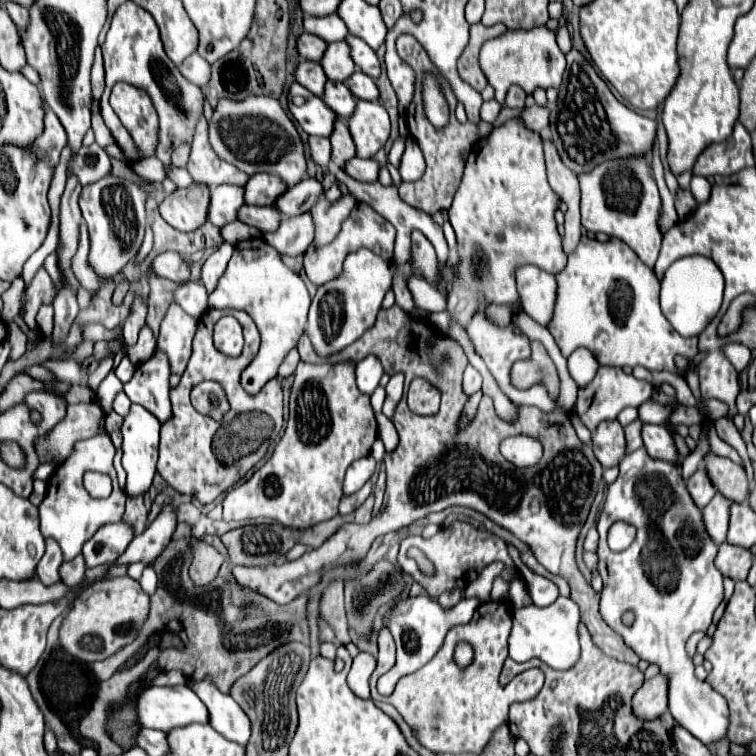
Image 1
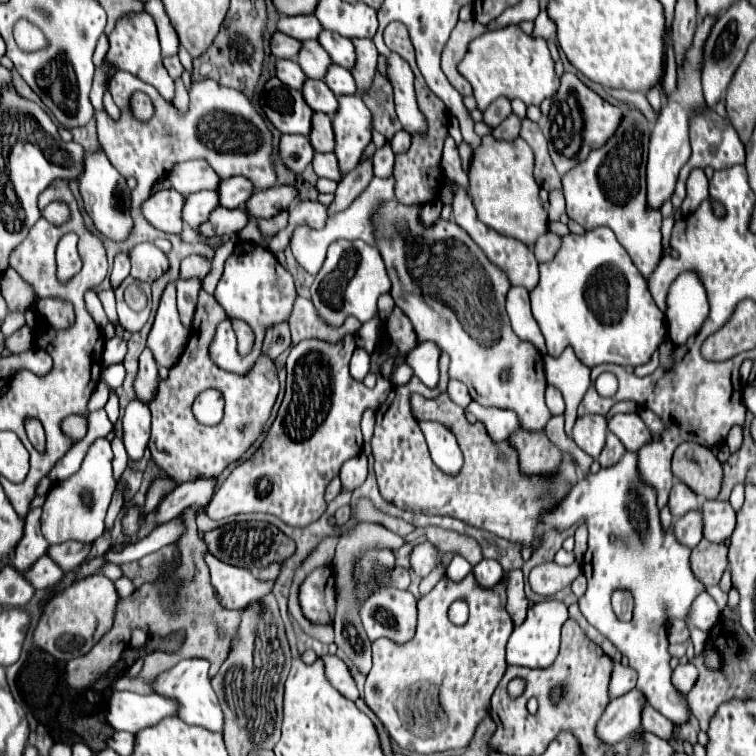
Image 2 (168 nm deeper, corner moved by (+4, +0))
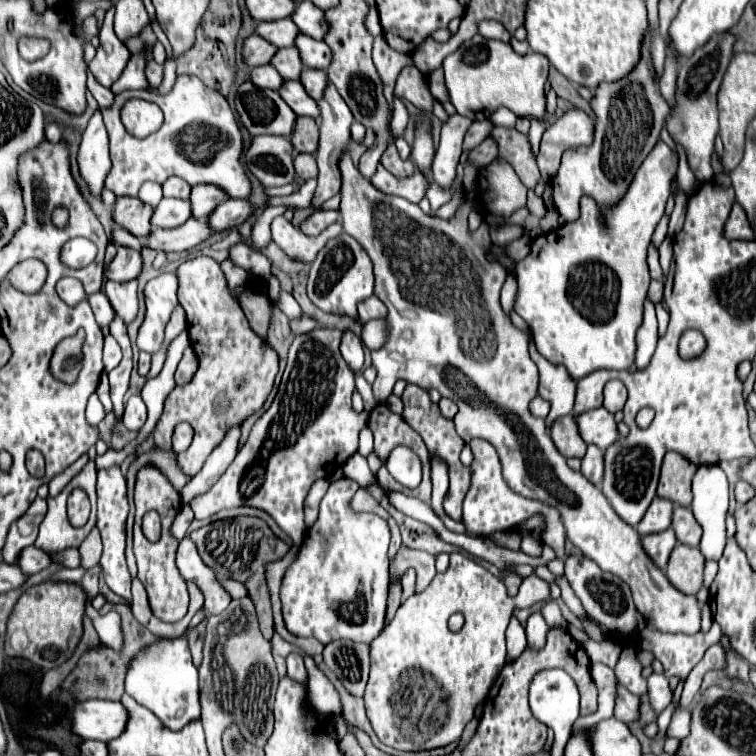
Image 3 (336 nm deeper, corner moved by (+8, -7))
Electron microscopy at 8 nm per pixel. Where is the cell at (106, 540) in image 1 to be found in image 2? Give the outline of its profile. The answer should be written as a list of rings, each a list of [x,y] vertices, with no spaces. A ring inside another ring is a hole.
[[[66,541],[62,545],[52,545],[48,549],[48,555],[68,573],[86,561],[86,557],[90,555],[90,549],[92,549],[92,543],[88,545],[78,541]]]

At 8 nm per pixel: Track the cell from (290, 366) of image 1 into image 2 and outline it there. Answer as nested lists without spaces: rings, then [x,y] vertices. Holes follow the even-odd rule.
[[[280,323],[268,329],[266,339],[264,339],[264,349],[262,349],[266,357],[276,361],[276,357],[284,353],[288,347],[290,347],[290,329],[286,327],[286,323]]]

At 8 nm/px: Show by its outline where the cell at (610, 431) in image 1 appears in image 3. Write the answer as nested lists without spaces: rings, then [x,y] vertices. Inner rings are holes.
[[[562,416],[552,422],[548,434],[564,458],[582,458],[586,454],[586,442],[580,438],[578,426],[572,416]]]

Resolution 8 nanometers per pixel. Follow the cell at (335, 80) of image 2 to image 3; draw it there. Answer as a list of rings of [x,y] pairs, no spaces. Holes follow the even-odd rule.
[[[304,68],[302,70],[302,80],[300,84],[306,88],[306,92],[314,98],[320,100],[322,92],[326,88],[326,72],[324,70],[312,70],[312,68]]]

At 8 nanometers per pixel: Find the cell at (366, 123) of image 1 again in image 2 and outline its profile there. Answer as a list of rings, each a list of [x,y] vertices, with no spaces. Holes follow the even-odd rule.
[[[344,95],[338,99],[340,107],[334,115],[336,133],[336,157],[342,173],[352,171],[372,141],[372,113],[364,101],[356,95]]]

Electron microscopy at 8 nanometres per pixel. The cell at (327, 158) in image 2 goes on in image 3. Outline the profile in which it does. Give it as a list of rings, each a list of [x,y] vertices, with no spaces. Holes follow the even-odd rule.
[[[296,154],[294,156],[294,170],[296,170],[296,176],[300,176],[302,180],[308,180],[308,178],[316,178],[318,176],[318,166],[316,166],[316,158],[314,154]]]

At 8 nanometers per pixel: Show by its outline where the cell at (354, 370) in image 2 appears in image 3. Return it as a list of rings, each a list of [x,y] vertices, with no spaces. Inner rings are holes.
[[[352,330],[342,332],[342,342],[340,342],[340,352],[344,360],[350,364],[354,372],[358,372],[364,364],[364,352],[362,352],[362,342]]]

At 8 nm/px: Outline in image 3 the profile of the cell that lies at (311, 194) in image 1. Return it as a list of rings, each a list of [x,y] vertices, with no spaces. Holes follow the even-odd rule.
[[[228,198],[226,202],[218,204],[212,210],[212,214],[206,218],[206,222],[214,232],[222,232],[222,230],[240,226],[250,214],[252,214],[252,208],[250,208],[248,200],[232,200],[232,198]]]

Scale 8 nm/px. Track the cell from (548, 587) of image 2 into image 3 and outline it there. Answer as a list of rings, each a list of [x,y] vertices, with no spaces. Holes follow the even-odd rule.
[[[452,552],[446,572],[436,572],[428,588],[402,602],[390,626],[386,626],[372,642],[372,668],[364,702],[380,742],[406,752],[458,742],[466,722],[474,716],[476,706],[486,698],[498,672],[506,664],[504,632],[514,610],[534,606],[536,602],[544,602],[548,598],[548,582],[540,580],[538,576],[524,578],[520,592],[512,598],[506,594],[502,580],[472,562],[468,556]],[[454,612],[462,612],[466,618],[460,632],[450,632],[446,624]],[[412,668],[424,668],[424,674],[442,686],[442,700],[436,704],[436,708],[444,708],[446,712],[436,716],[436,728],[424,728],[424,734],[406,736],[394,724],[390,696],[394,694],[394,682],[400,678],[400,674]]]

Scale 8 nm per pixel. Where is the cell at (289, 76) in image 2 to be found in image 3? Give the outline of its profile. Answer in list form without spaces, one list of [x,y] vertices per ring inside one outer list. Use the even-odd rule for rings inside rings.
[[[256,66],[250,70],[250,80],[254,82],[254,86],[260,86],[260,88],[272,88],[272,90],[278,90],[280,84],[282,84],[282,76],[270,66]]]

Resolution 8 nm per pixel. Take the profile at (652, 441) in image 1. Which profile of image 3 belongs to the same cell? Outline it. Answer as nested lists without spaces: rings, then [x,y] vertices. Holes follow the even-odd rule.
[[[594,408],[594,410],[582,412],[574,416],[574,420],[586,444],[594,444],[600,450],[606,450],[610,444],[614,444],[614,440],[618,440],[614,416],[606,408]]]

